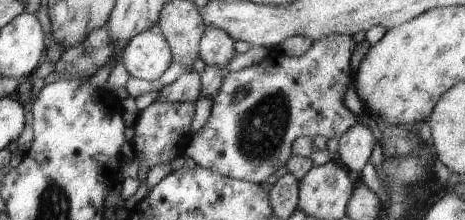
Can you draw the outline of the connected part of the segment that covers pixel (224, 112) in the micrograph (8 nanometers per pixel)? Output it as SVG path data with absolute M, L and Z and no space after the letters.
M333 33L332 35L319 39L319 41L313 41L313 45L311 45L309 51L306 51L303 55L297 57L279 55L278 59L275 59L275 57L269 59L269 57L267 57L267 59L264 58L259 64L254 64L250 67L247 66L240 71L227 71L224 75L221 89L219 89L219 95L217 95L213 101L213 107L209 114L209 119L207 119L207 123L203 125L199 133L195 133L195 135L191 136L190 142L184 149L184 157L188 162L194 165L199 165L199 167L212 169L215 173L220 173L223 177L232 177L243 181L253 181L253 183L263 183L269 175L273 175L273 173L278 171L281 167L287 165L287 161L291 159L291 145L293 145L293 141L295 141L299 135L314 138L317 137L317 135L321 135L327 139L341 139L341 137L345 135L345 131L349 131L353 125L357 125L355 114L351 112L344 103L347 89L355 84L356 72L351 67L351 58L355 46L356 42L351 35Z

